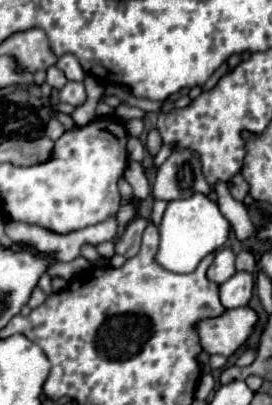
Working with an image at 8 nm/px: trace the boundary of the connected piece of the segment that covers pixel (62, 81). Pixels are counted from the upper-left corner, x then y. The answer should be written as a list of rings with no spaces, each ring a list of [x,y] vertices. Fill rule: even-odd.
[[[51,66],[47,70],[47,84],[53,88],[63,88],[67,84],[67,78],[63,76],[63,72],[59,72],[57,66]]]

